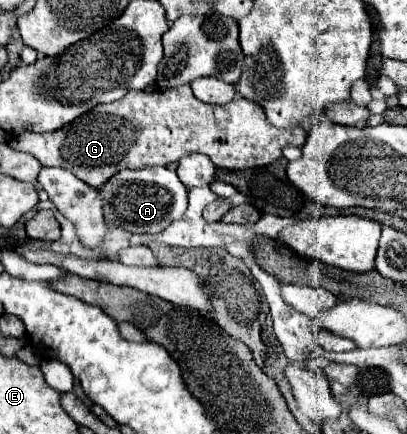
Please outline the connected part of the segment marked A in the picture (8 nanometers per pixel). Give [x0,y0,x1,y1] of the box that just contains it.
[100,167,188,233]

